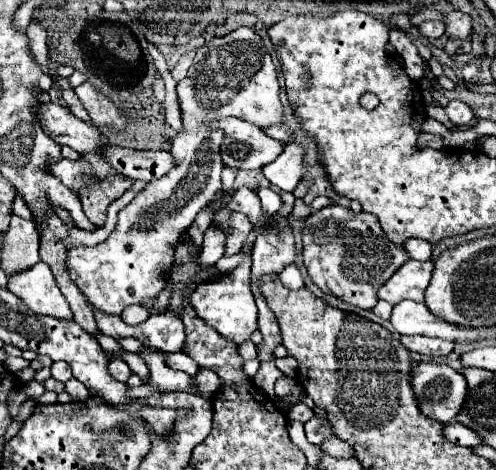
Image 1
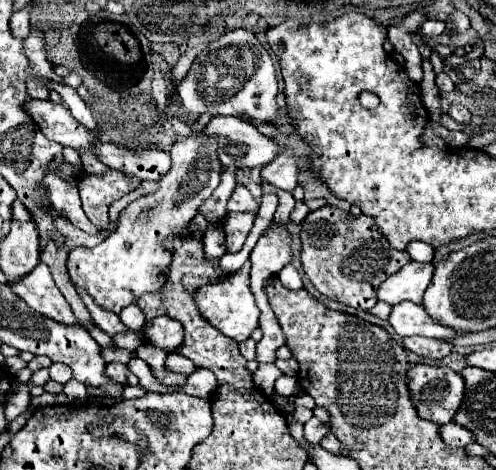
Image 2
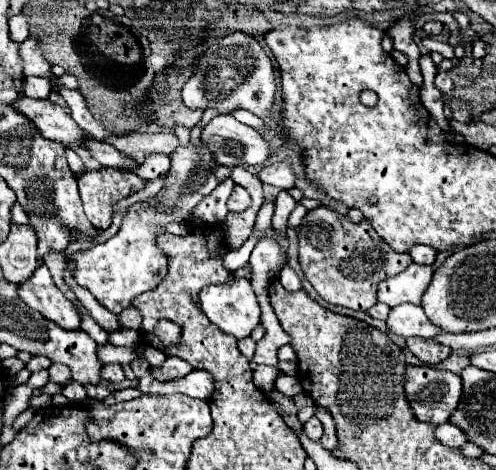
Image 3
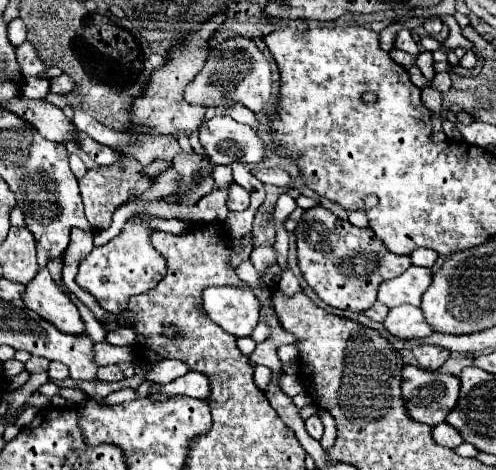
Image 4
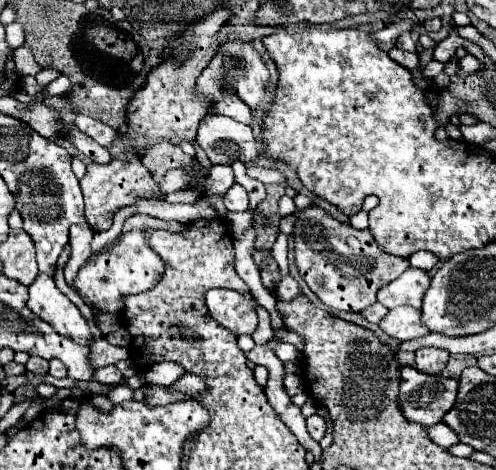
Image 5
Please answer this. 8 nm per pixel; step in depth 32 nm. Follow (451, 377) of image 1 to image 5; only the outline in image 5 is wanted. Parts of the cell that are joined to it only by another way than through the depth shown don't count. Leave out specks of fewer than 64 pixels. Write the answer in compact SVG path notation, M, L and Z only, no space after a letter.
M412 366L400 370L400 406L410 422L424 426L438 424L452 408L458 396L458 380L440 376L424 376Z

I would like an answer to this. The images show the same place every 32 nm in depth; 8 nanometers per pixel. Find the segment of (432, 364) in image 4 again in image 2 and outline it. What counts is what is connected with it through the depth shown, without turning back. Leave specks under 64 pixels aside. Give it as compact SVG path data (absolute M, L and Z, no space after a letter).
M410 336L410 338L404 338L404 348L410 352L416 352L418 356L438 360L438 358L448 356L454 346L446 340L424 340L420 336Z

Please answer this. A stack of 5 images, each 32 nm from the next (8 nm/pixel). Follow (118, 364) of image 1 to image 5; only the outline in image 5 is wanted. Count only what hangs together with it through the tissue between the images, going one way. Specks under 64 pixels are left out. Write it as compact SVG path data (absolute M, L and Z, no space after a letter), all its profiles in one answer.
M104 366L94 372L94 380L102 382L102 384L118 384L122 380L122 374L116 366Z

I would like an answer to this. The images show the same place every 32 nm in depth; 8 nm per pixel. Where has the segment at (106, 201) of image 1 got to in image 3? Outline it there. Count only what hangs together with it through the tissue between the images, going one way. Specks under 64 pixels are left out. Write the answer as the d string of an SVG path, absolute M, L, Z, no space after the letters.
M102 168L100 172L82 174L78 178L78 188L88 220L102 230L108 228L112 206L120 198L144 188L144 184L146 180L118 168Z

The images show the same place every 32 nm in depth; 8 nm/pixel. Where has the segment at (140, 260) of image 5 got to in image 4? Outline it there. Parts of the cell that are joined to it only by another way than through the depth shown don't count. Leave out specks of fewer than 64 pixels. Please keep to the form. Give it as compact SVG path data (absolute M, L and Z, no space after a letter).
M140 212L140 214L134 214L132 218L126 220L122 232L114 240L94 248L88 256L84 256L78 264L78 274L76 274L76 282L80 284L80 288L94 294L98 304L104 310L112 310L114 314L118 314L120 310L126 310L128 300L134 294L142 294L156 288L156 284L164 278L164 272L166 272L164 256L160 256L160 252L156 252L156 248L152 248L152 242L150 242L154 228L148 224L148 220L156 216L148 212Z

